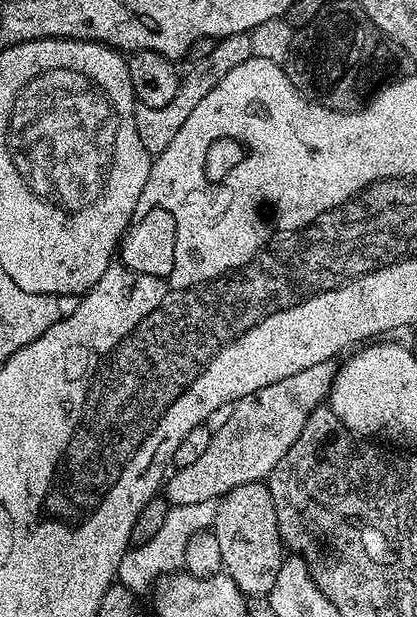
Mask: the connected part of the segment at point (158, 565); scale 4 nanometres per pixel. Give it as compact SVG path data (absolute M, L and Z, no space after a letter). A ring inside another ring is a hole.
M210 501L168 508L161 531L157 532L157 535L154 535L153 539L147 543L128 548L127 552L123 554L119 564L118 584L125 586L136 595L143 595L146 589L148 592L159 578L184 568L183 560L185 559L187 541L194 533L210 530L214 523L215 505Z

